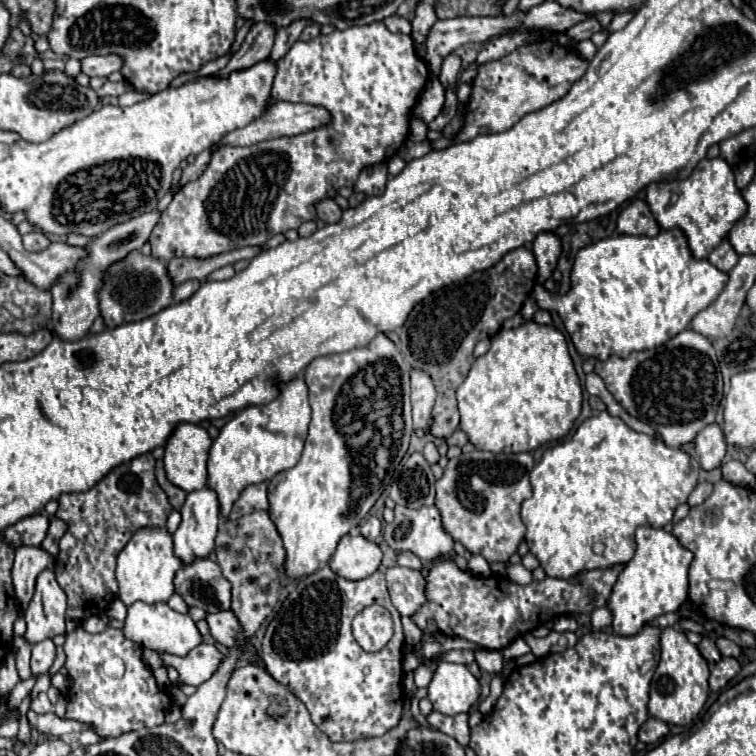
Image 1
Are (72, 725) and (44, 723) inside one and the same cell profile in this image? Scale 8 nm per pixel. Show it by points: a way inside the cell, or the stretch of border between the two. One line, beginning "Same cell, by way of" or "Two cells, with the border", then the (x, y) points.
Same cell, by way of (58, 726)

